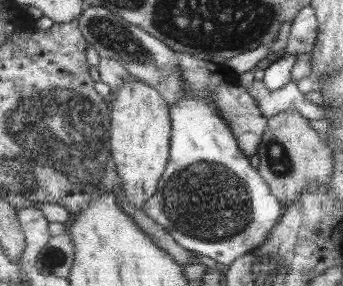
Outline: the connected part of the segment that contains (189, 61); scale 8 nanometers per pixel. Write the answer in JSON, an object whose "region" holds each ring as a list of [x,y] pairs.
{"region":[[[175,53],[178,54],[185,92],[181,98],[169,105],[172,130],[168,166],[158,182],[157,192],[145,202],[142,211],[170,234],[182,249],[212,258],[220,267],[226,267],[266,242],[268,234],[283,215],[283,209],[277,198],[269,193],[270,188],[265,180],[256,174],[256,168],[252,168],[246,157],[238,151],[228,125],[224,123],[224,119],[220,119],[218,108],[211,99],[213,86],[236,85],[237,75],[225,65],[214,64],[208,59],[194,59],[185,53]]]}

